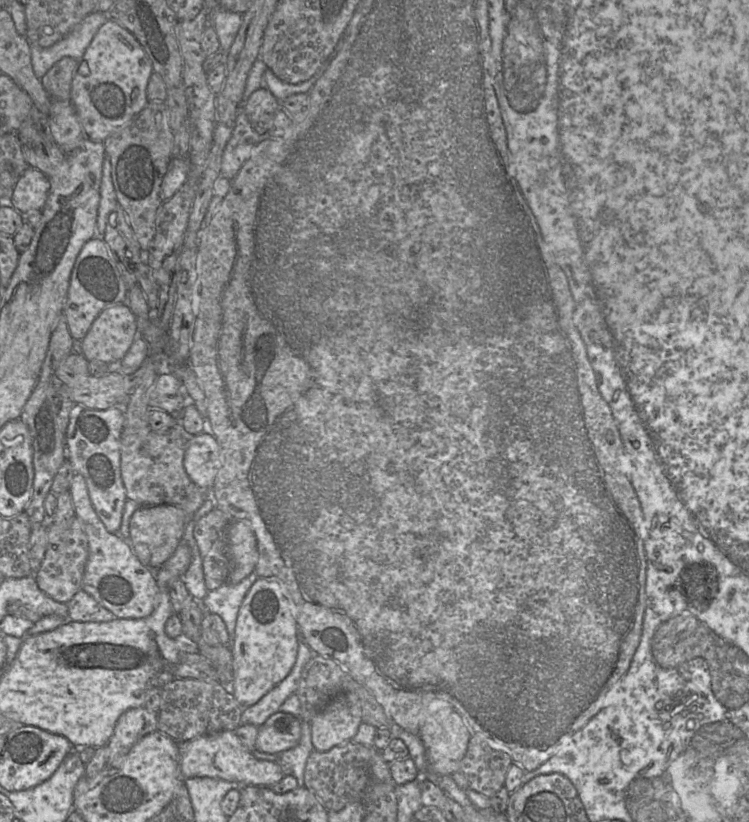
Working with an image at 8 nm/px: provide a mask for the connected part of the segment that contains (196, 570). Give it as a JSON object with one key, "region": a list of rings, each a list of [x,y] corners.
{"region":[[[190,518],[184,529],[183,541],[190,547],[192,561],[182,580],[191,596],[198,601],[203,601],[209,590],[205,583],[200,551],[193,536],[195,523],[196,521]]]}

